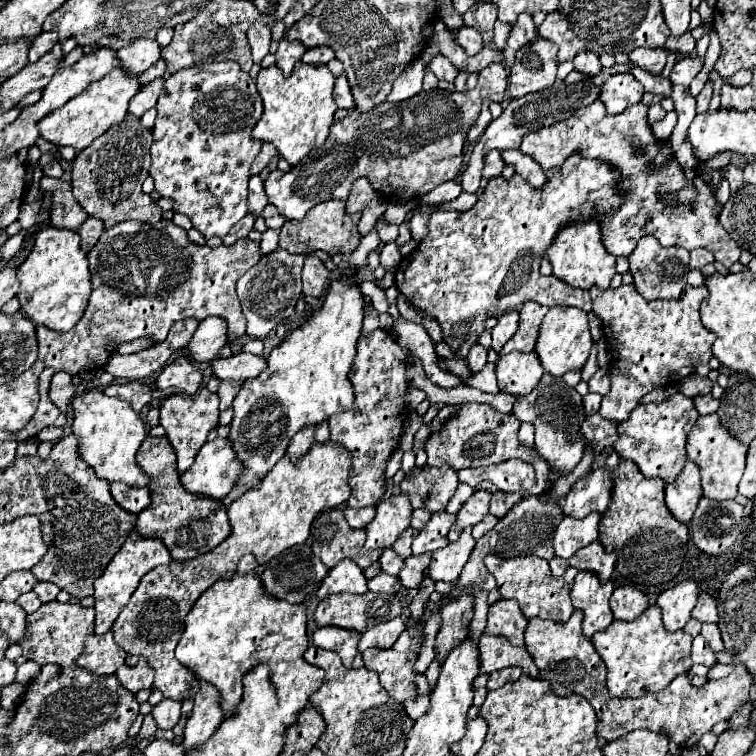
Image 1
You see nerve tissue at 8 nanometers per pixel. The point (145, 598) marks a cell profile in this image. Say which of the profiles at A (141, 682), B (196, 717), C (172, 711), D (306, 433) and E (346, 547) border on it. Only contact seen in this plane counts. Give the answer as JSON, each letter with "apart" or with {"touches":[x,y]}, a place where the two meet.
{"A":{"touches":[151,667]},"B":{"touches":[198,689]},"C":{"touches":[173,698]},"D":{"touches":[302,455]},"E":{"touches":[329,508]}}

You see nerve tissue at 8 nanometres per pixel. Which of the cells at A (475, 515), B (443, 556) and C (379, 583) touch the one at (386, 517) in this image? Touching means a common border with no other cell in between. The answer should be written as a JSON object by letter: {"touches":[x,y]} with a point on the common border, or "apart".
{"A":"apart","B":"apart","C":"apart"}

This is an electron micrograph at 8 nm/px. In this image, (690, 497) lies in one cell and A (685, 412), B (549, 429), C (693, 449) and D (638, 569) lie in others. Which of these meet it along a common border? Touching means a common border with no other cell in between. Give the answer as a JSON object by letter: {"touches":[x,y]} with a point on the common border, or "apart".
{"A":{"touches":[678,474]},"B":"apart","C":{"touches":[699,473]},"D":{"touches":[668,507]}}

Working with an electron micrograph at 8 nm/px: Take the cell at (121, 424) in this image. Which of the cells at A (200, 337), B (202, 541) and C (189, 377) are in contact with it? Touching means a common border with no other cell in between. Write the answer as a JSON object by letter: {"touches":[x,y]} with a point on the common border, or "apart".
{"A":"apart","B":{"touches":[138,463]},"C":"apart"}

